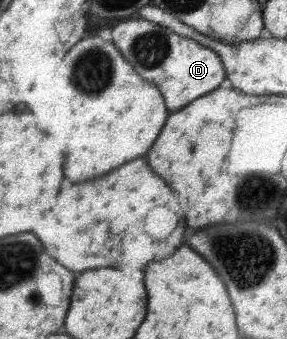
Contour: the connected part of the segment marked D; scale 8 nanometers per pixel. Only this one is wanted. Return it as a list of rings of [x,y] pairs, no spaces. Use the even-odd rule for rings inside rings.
[[[134,16],[134,20],[130,18],[130,22],[122,22],[109,31],[109,38],[118,45],[126,60],[134,65],[136,72],[139,72],[147,81],[161,89],[171,114],[185,108],[191,101],[208,95],[209,92],[216,91],[218,87],[227,84],[226,67],[220,53],[199,44],[196,40],[180,36],[168,27]]]

